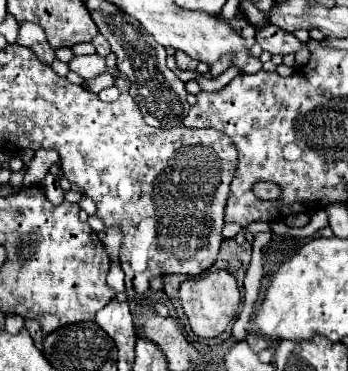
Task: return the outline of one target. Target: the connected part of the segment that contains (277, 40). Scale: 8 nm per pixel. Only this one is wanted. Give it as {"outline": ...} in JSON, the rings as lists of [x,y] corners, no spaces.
{"outline":[[[266,25],[264,29],[256,31],[256,43],[262,47],[262,51],[268,51],[270,55],[288,55],[288,53],[296,53],[302,43],[294,37],[294,33],[282,31],[280,27],[274,25]]]}

